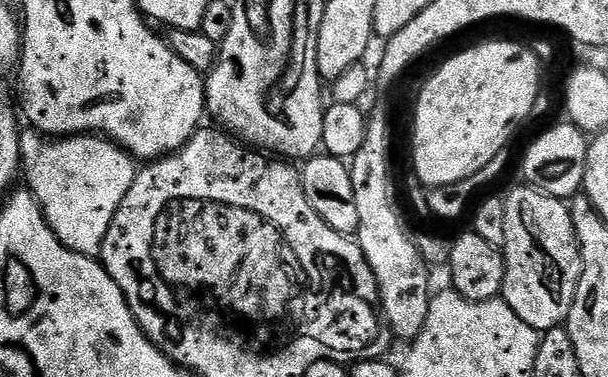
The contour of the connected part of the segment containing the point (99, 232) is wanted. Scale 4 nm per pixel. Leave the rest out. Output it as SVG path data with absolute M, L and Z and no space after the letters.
M34 128L20 133L19 157L25 178L27 174L26 189L39 201L43 219L53 228L57 240L73 252L98 259L103 252L105 232L109 232L125 192L133 188L136 159L109 138L85 133L56 140Z

